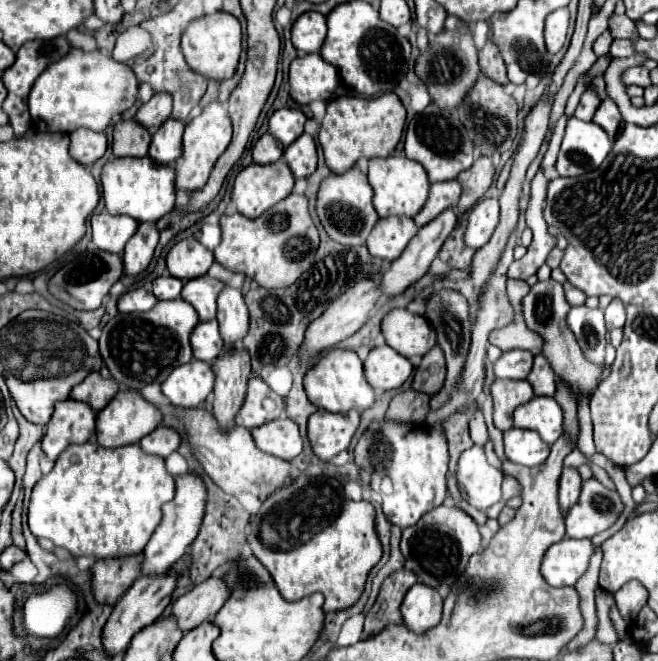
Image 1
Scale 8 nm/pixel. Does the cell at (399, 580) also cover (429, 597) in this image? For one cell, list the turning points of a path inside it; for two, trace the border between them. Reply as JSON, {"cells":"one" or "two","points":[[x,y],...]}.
{"cells":"two","points":[[403,622],[403,617],[400,611],[401,604],[403,603],[406,593],[410,590],[410,587],[412,587],[412,585],[415,585],[418,581]]}

